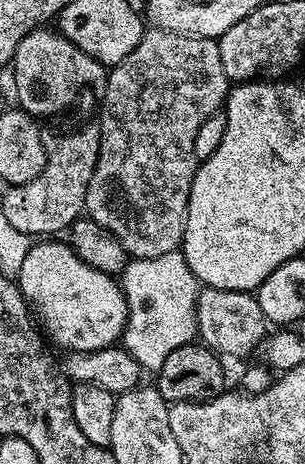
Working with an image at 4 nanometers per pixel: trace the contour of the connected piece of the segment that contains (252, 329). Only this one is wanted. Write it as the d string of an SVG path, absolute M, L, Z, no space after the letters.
M203 288L196 303L196 319L201 344L226 359L248 356L268 336L266 316L260 311L260 303L253 292Z

